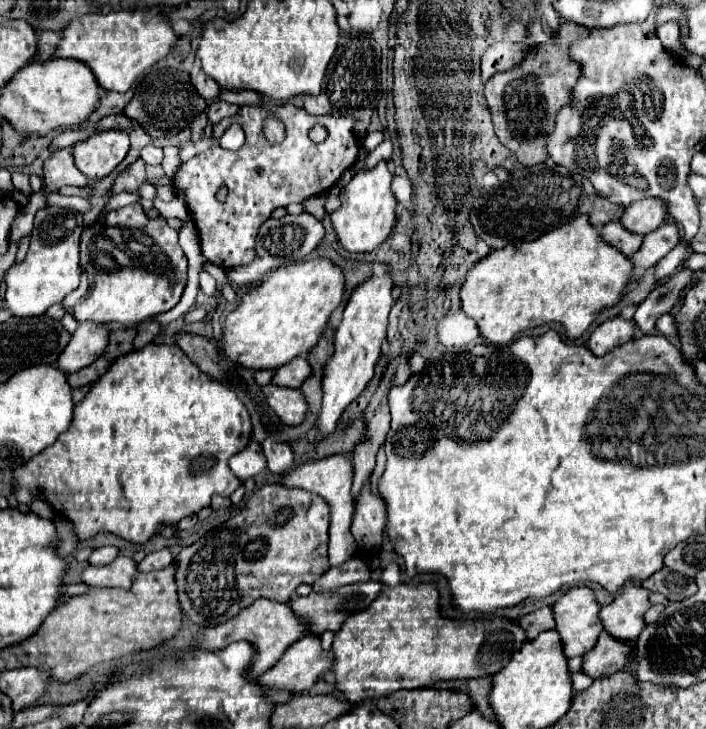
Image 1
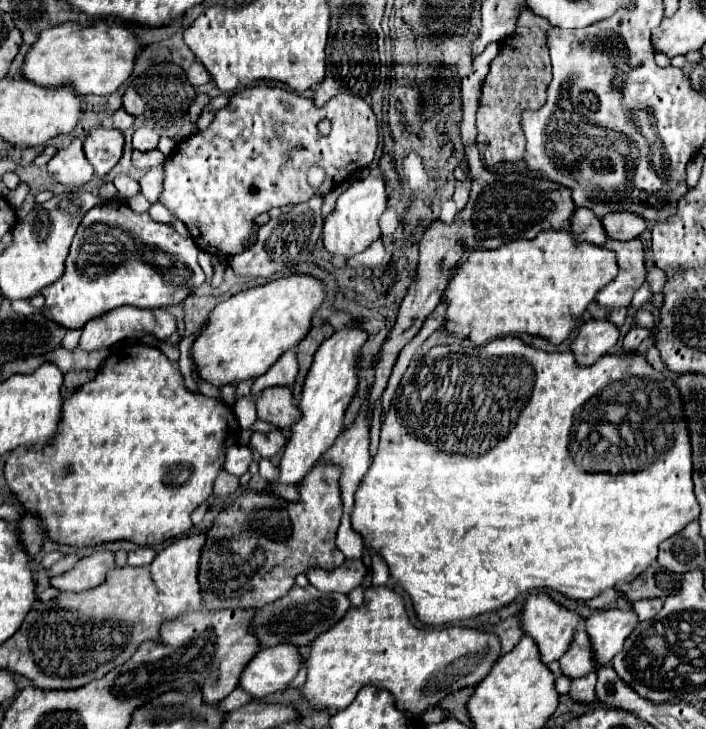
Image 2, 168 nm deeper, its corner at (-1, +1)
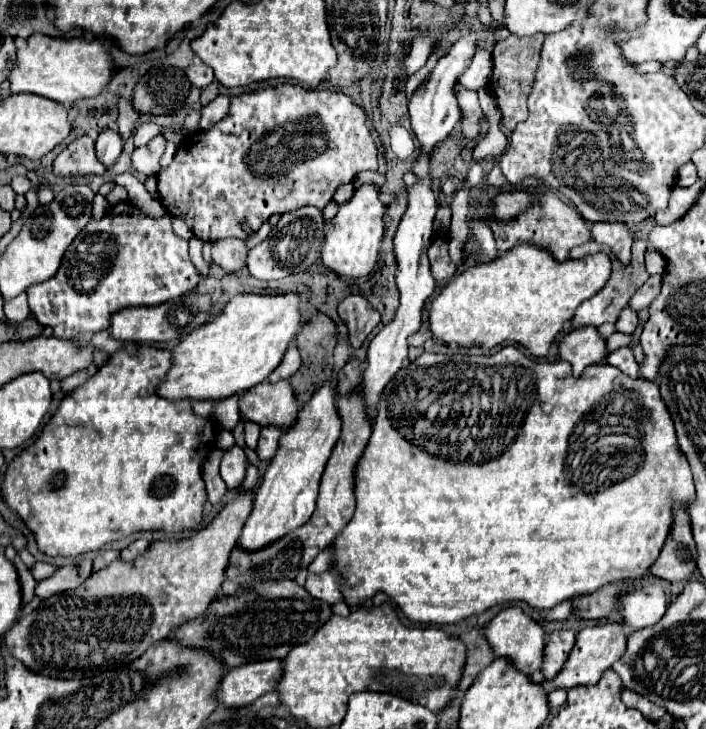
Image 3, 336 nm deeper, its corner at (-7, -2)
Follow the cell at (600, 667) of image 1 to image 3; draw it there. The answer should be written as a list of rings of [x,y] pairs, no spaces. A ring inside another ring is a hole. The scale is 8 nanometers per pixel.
[[[560,630],[560,632],[548,634],[546,646],[544,646],[544,666],[540,666],[546,680],[554,678],[560,672],[560,668],[564,666],[574,642],[576,642],[574,630]]]

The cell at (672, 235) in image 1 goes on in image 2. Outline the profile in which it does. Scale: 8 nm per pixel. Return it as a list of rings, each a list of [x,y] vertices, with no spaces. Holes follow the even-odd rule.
[[[632,239],[632,241],[610,241],[604,247],[616,253],[620,271],[614,283],[606,285],[596,295],[596,303],[608,309],[628,307],[636,289],[646,281],[644,245],[640,243],[640,239]]]

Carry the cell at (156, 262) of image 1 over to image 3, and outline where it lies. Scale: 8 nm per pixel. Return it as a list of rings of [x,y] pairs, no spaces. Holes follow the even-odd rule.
[[[120,202],[108,208],[108,214],[102,220],[92,220],[76,236],[76,242],[64,252],[64,262],[56,272],[56,278],[40,282],[40,286],[28,286],[28,306],[34,318],[42,326],[50,326],[58,338],[74,338],[84,334],[96,334],[108,330],[110,316],[122,308],[130,306],[158,306],[172,298],[184,296],[200,282],[200,274],[188,256],[188,242],[178,238],[172,230],[172,216],[164,214],[162,218],[152,218],[132,202]]]

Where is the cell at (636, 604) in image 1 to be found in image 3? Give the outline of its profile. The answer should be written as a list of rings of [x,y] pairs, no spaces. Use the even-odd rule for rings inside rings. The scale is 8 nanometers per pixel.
[[[598,624],[598,626],[584,628],[584,630],[578,632],[576,644],[574,644],[566,664],[562,666],[560,674],[556,678],[552,678],[552,680],[544,680],[542,688],[546,692],[550,692],[554,688],[570,690],[574,686],[592,686],[602,678],[604,670],[608,670],[624,654],[624,648],[626,648],[626,636],[622,634],[620,624]]]

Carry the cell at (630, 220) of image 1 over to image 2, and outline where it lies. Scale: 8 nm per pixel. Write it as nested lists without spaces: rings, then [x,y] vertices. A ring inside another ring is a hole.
[[[614,211],[608,213],[604,219],[604,229],[610,235],[610,239],[634,239],[640,237],[646,231],[646,221],[640,215],[630,215],[628,211]]]

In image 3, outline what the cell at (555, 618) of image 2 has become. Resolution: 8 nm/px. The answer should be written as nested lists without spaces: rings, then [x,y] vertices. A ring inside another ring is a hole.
[[[510,606],[500,610],[484,628],[484,638],[488,640],[488,646],[494,652],[494,658],[508,658],[516,670],[522,674],[532,674],[542,664],[542,652],[546,644],[546,632],[540,624],[536,624],[532,618],[528,618],[518,606]]]

